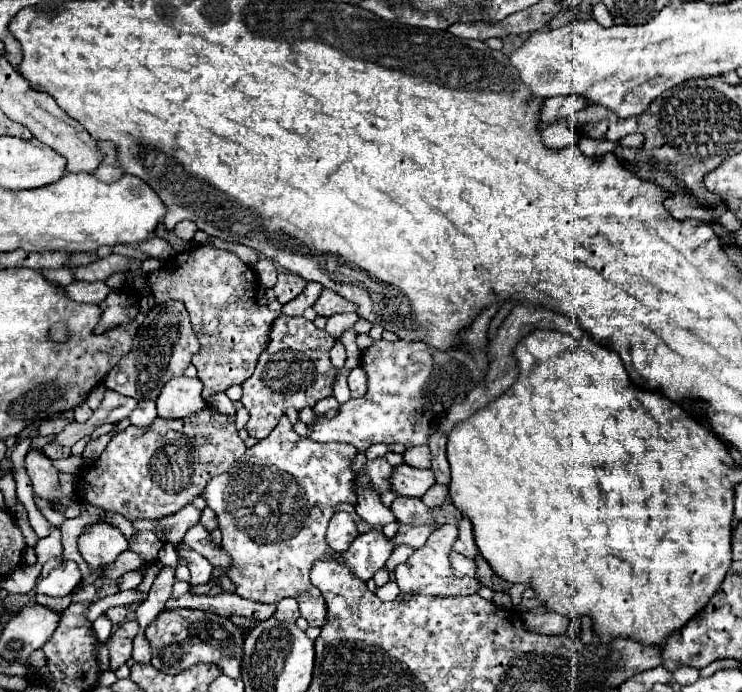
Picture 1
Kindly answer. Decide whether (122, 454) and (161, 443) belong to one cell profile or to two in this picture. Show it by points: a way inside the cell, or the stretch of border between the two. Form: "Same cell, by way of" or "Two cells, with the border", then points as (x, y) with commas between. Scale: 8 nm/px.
Same cell, by way of (118, 455), (128, 461), (152, 448)

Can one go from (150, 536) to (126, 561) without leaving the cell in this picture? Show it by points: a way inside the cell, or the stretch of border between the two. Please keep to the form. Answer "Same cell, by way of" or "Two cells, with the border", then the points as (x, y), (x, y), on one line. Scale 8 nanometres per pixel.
Two cells, with the border (128, 550), (134, 552), (135, 556), (139, 556), (139, 558), (143, 560), (143, 568)

